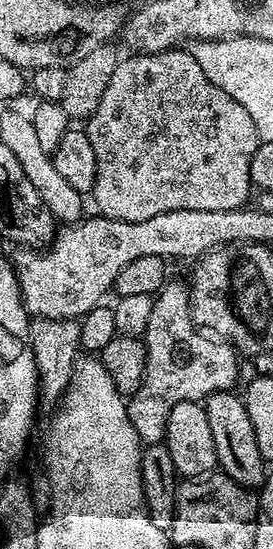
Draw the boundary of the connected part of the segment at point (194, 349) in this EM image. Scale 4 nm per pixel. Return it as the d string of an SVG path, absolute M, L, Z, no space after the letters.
M186 283L163 285L153 299L153 315L149 317L149 326L141 339L147 348L143 385L127 400L127 413L133 430L137 430L144 445L161 444L167 415L177 402L203 402L215 392L236 387L240 357L230 343L204 334L195 323L191 316L191 293Z

